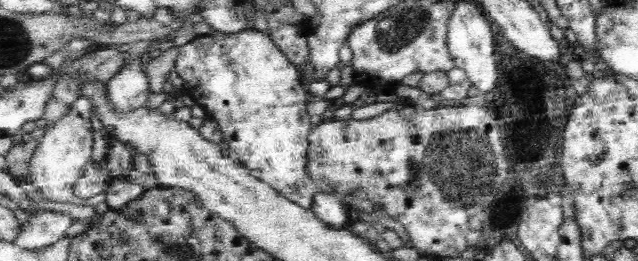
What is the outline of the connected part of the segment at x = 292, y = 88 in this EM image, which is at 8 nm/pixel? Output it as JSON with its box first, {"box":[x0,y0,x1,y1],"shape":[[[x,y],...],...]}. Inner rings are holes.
{"box":[173,28,323,210],"shape":[[[252,28],[234,34],[214,31],[196,36],[179,47],[173,68],[183,80],[184,93],[203,108],[207,118],[214,119],[219,124],[222,131],[219,143],[222,154],[250,170],[250,175],[274,187],[283,198],[311,210],[314,196],[323,188],[308,175],[310,160],[307,152],[313,126],[310,124],[310,114],[306,111],[306,85],[296,66],[273,43],[269,35]]]}

